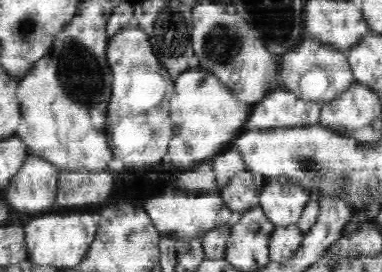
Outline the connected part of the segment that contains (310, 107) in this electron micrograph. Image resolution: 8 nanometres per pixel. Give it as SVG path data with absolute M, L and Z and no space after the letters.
M284 89L274 90L255 103L245 129L282 128L319 124L322 103L300 99L299 94Z

